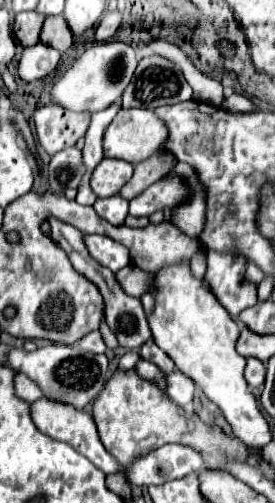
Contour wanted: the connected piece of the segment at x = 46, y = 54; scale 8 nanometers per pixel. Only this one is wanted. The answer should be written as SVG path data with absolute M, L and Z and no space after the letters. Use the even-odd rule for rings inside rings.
M40 41L24 49L20 65L18 65L18 73L24 81L36 81L50 75L56 69L58 61L60 61L60 51Z

